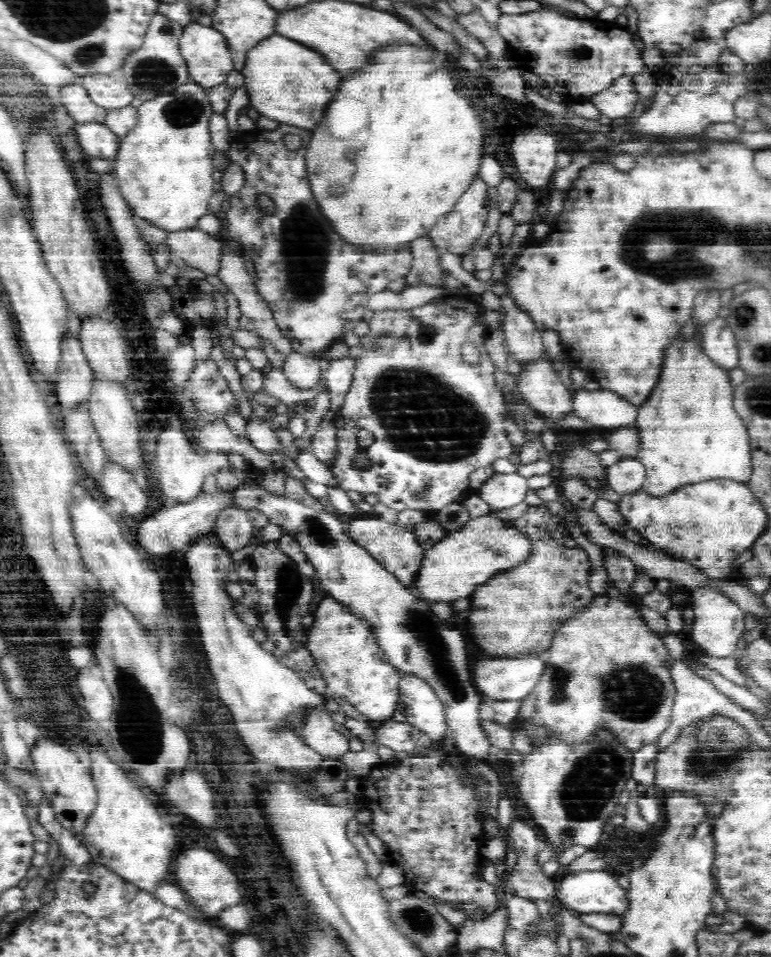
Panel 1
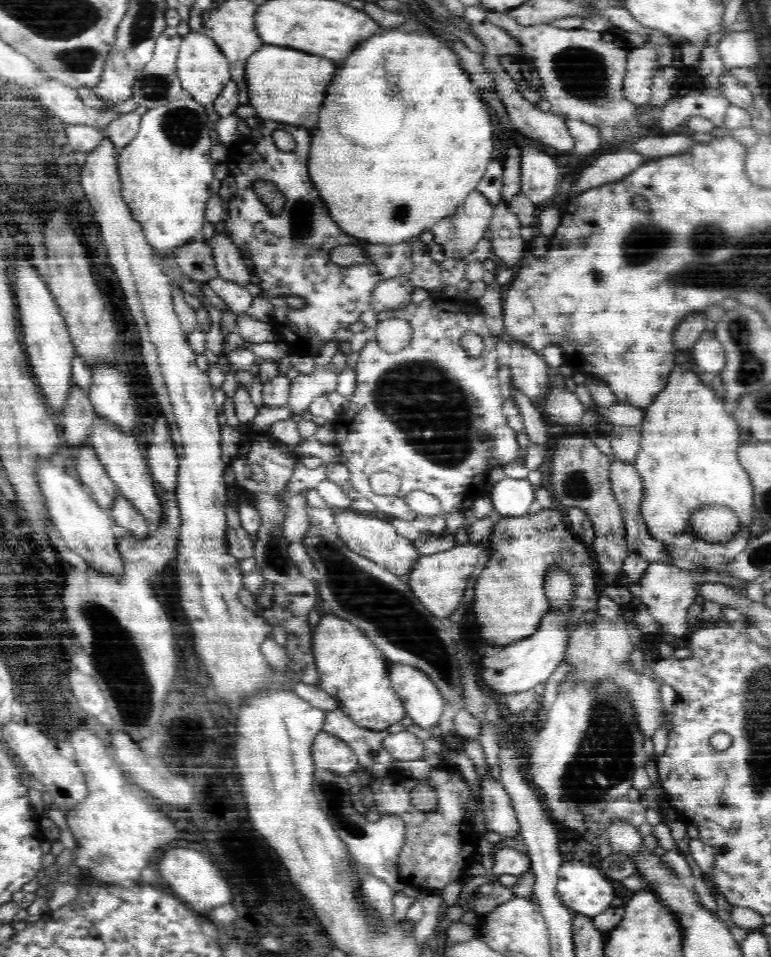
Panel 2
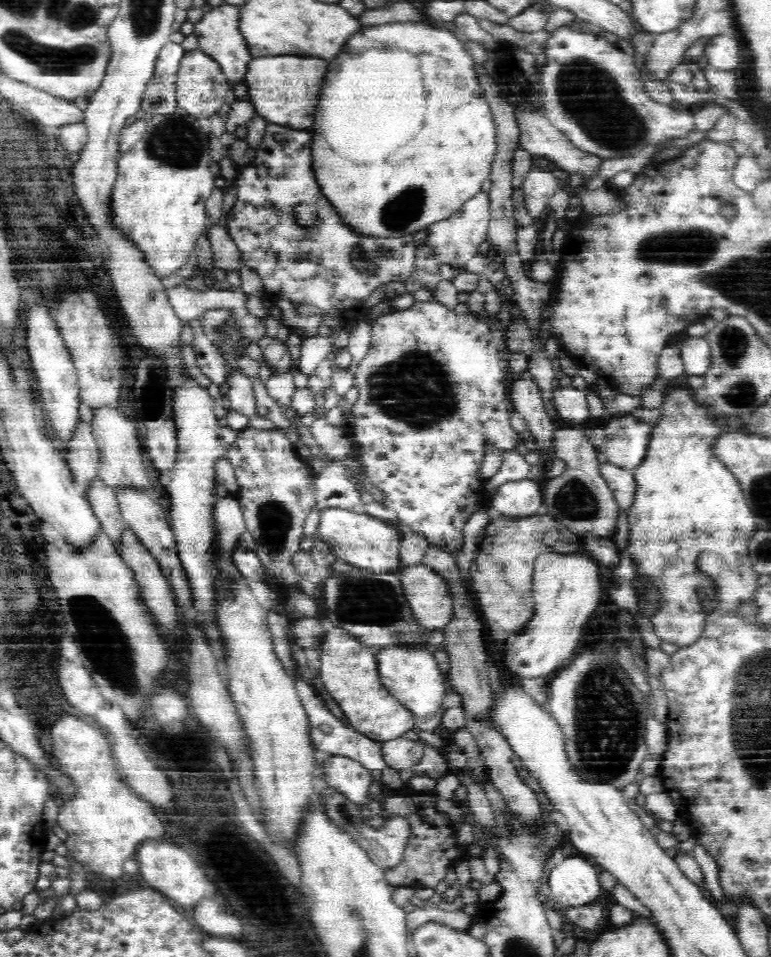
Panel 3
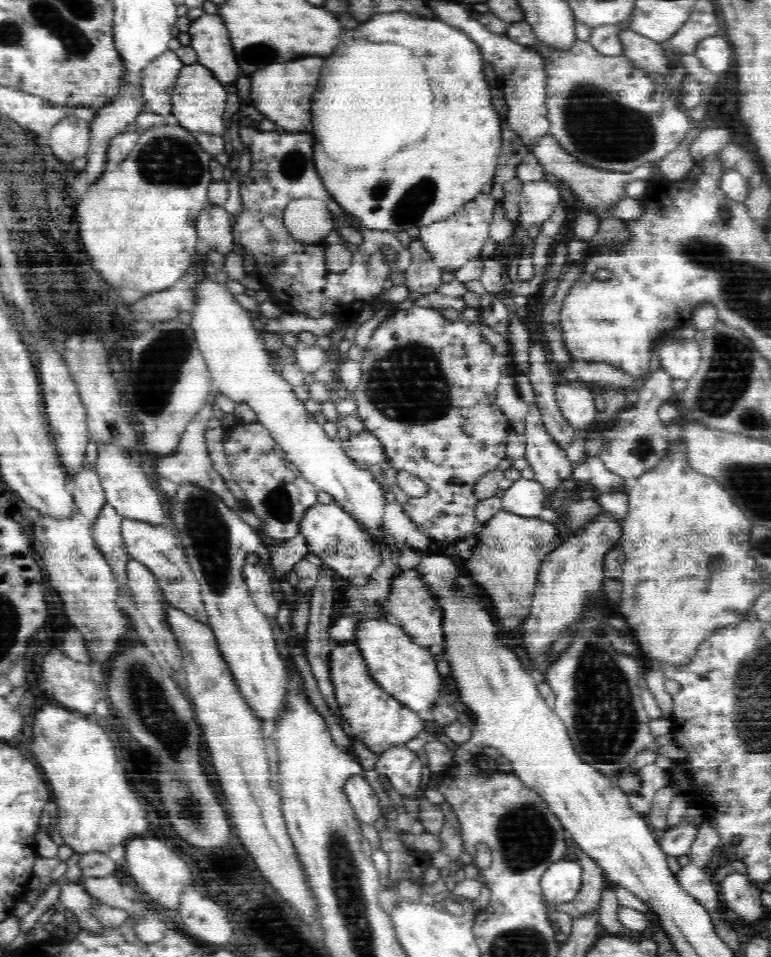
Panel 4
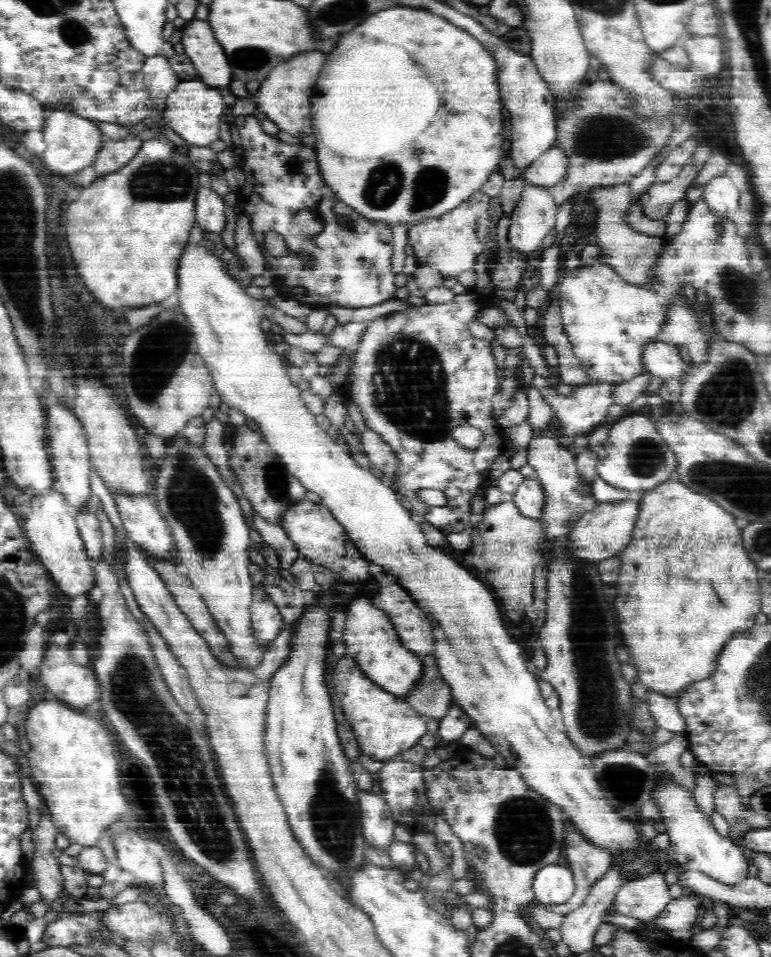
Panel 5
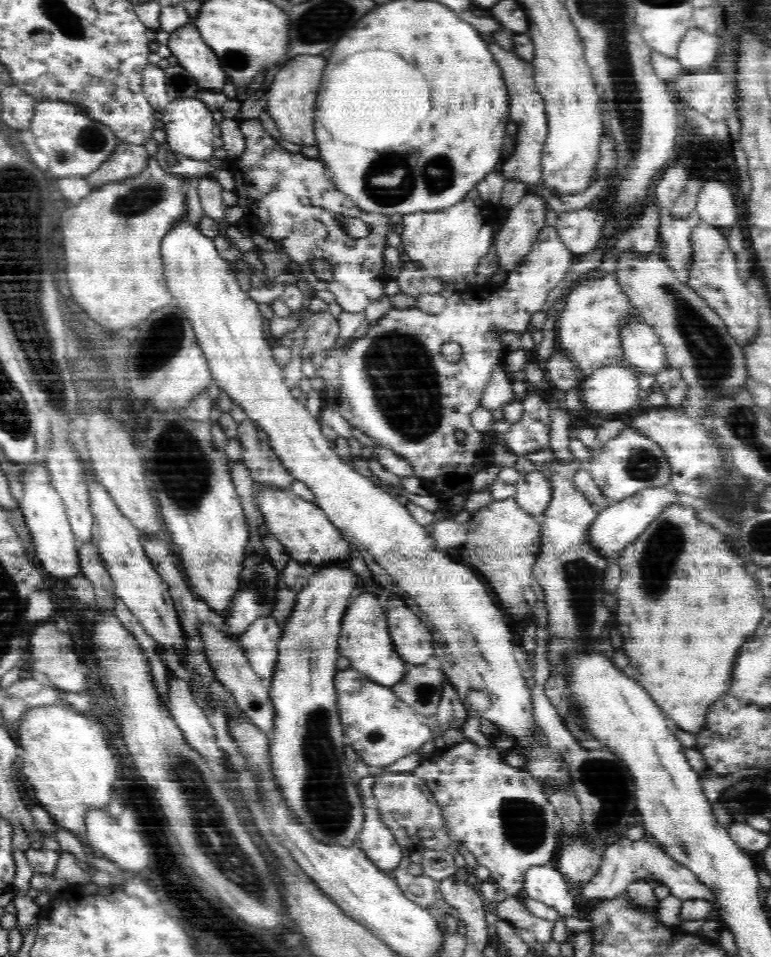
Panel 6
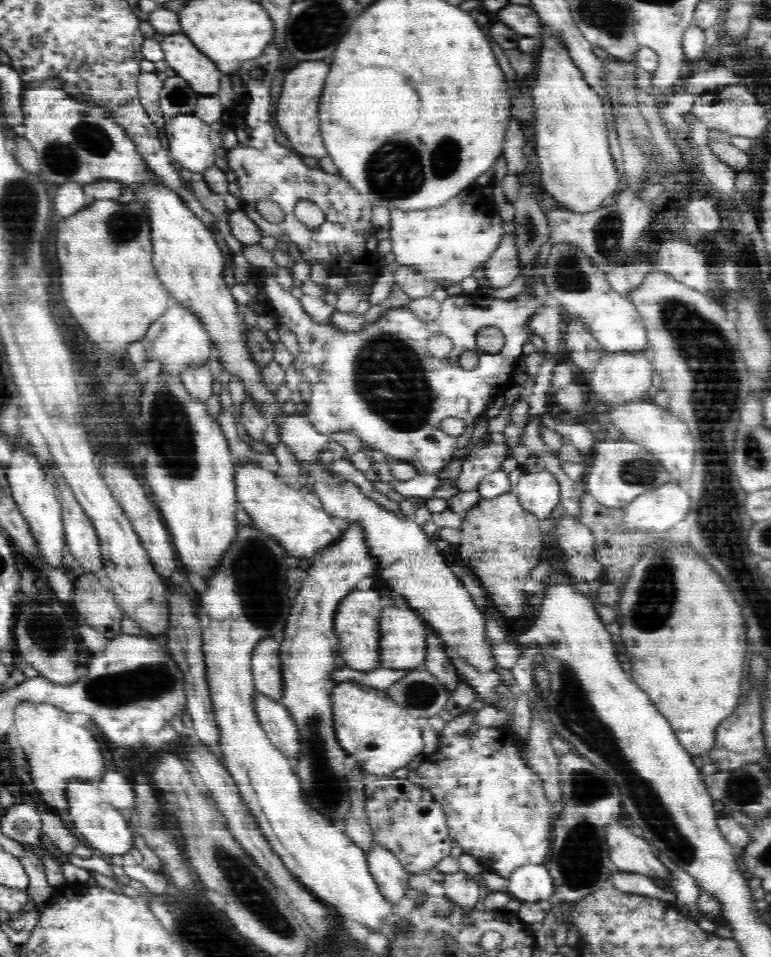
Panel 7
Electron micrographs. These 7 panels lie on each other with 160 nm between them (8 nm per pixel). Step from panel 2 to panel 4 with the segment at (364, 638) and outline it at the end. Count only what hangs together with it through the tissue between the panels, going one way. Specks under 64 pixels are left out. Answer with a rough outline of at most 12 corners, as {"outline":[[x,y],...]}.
{"outline":[[359,644],[328,658],[339,713],[381,753],[423,730],[372,679]]}

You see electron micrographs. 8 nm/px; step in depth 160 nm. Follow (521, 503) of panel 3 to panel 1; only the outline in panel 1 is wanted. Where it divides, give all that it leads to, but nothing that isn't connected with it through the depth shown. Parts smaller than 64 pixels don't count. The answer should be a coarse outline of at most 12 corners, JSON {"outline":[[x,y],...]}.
{"outline":[[518,472],[494,473],[476,491],[492,510],[522,502],[529,487]]}

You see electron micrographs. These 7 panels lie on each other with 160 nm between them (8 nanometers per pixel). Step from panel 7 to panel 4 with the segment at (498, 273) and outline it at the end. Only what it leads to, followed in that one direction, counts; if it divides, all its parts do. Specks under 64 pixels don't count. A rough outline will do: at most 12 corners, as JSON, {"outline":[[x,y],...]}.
{"outline":[[546,180],[523,184],[524,228],[544,223],[561,200]]}

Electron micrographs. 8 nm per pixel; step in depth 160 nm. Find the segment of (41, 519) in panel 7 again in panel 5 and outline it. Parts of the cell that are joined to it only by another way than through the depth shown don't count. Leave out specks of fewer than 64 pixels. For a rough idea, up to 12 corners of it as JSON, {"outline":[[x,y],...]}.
{"outline":[[58,492],[34,496],[24,532],[50,584],[90,600],[96,576]]}

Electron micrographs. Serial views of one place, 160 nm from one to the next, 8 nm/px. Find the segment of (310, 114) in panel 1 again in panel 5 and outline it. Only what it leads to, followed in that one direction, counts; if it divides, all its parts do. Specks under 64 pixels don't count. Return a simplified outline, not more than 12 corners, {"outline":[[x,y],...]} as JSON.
{"outline":[[304,52],[276,66],[258,110],[292,136],[312,136],[310,100],[326,62]]}

